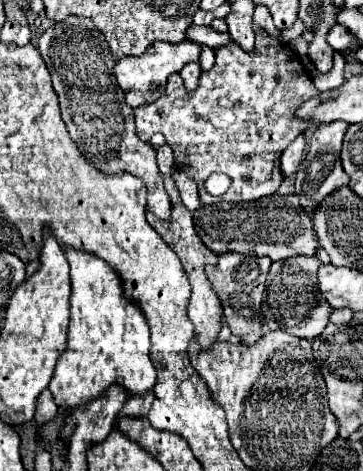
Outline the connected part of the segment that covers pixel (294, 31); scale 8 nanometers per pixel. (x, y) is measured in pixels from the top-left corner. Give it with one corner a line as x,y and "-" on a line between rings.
296,20
296,24
292,26
292,28
284,28
284,30
280,30
280,36
282,36
282,42
290,42
290,40
294,40
294,38
298,38
300,34
302,34
302,30
304,30
304,24
300,22
300,20

